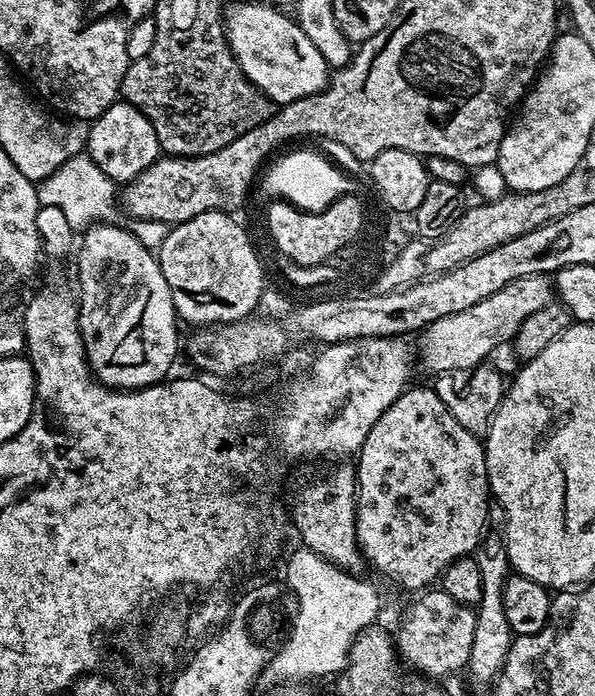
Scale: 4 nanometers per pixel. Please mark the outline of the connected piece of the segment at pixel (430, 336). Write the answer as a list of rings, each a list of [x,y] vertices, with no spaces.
[[[535,272],[522,278],[514,278],[514,282],[510,282],[502,290],[490,294],[490,298],[482,298],[482,302],[474,302],[474,306],[470,306],[466,310],[458,310],[458,314],[446,314],[442,318],[438,318],[438,322],[423,329],[418,336],[420,339],[419,363],[421,360],[425,370],[432,372],[431,374],[475,368],[476,365],[483,364],[489,359],[494,346],[512,341],[518,334],[518,326],[522,326],[522,322],[526,322],[526,318],[530,318],[530,314],[542,310],[542,306],[553,303],[553,300],[554,284],[545,273]]]

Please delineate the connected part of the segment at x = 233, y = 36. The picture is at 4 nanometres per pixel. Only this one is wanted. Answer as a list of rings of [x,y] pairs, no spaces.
[[[271,3],[231,4],[223,13],[228,45],[246,78],[259,92],[265,92],[273,105],[283,106],[328,87],[328,63],[318,54],[310,38],[302,34],[300,25],[291,15],[277,10]]]

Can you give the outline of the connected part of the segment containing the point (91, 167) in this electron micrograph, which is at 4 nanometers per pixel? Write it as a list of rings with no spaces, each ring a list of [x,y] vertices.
[[[81,154],[70,158],[54,174],[39,181],[38,191],[43,207],[57,208],[66,214],[73,230],[87,230],[93,224],[108,222],[118,212],[118,188],[113,180],[94,163],[91,163],[87,155]]]

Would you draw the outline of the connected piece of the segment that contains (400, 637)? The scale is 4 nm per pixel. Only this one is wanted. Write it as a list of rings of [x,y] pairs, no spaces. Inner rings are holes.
[[[424,590],[404,612],[400,629],[394,632],[394,643],[399,659],[424,678],[448,676],[467,665],[470,646],[474,646],[475,611],[469,605],[450,598],[443,590]]]

